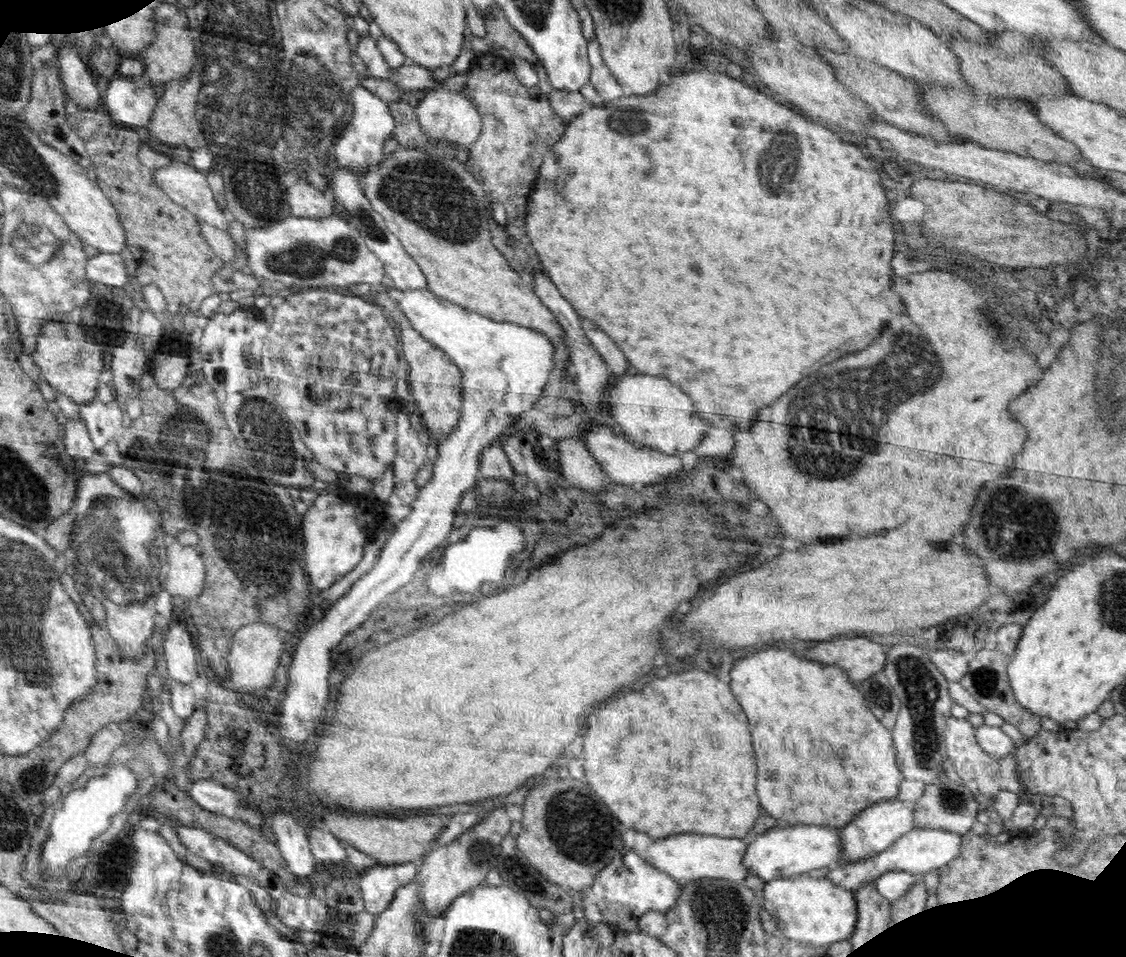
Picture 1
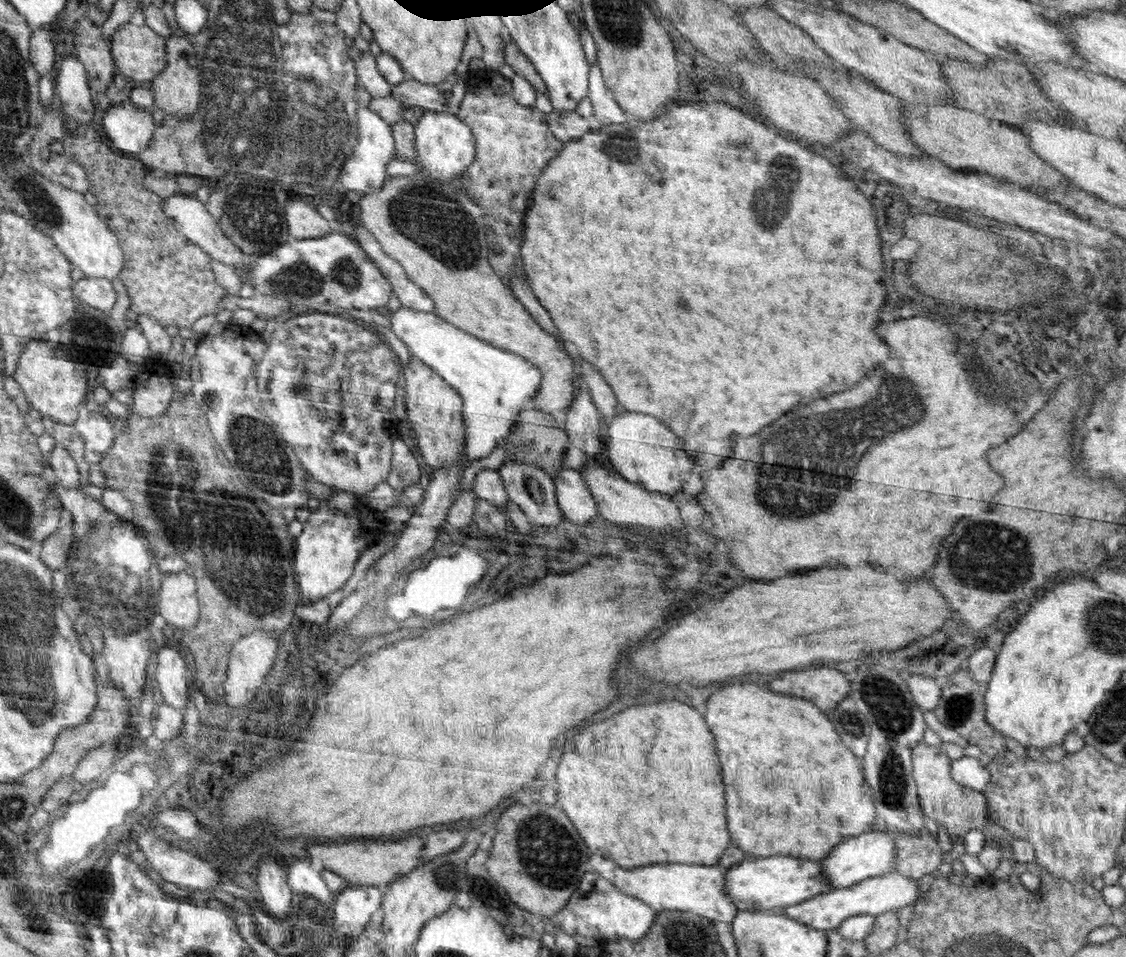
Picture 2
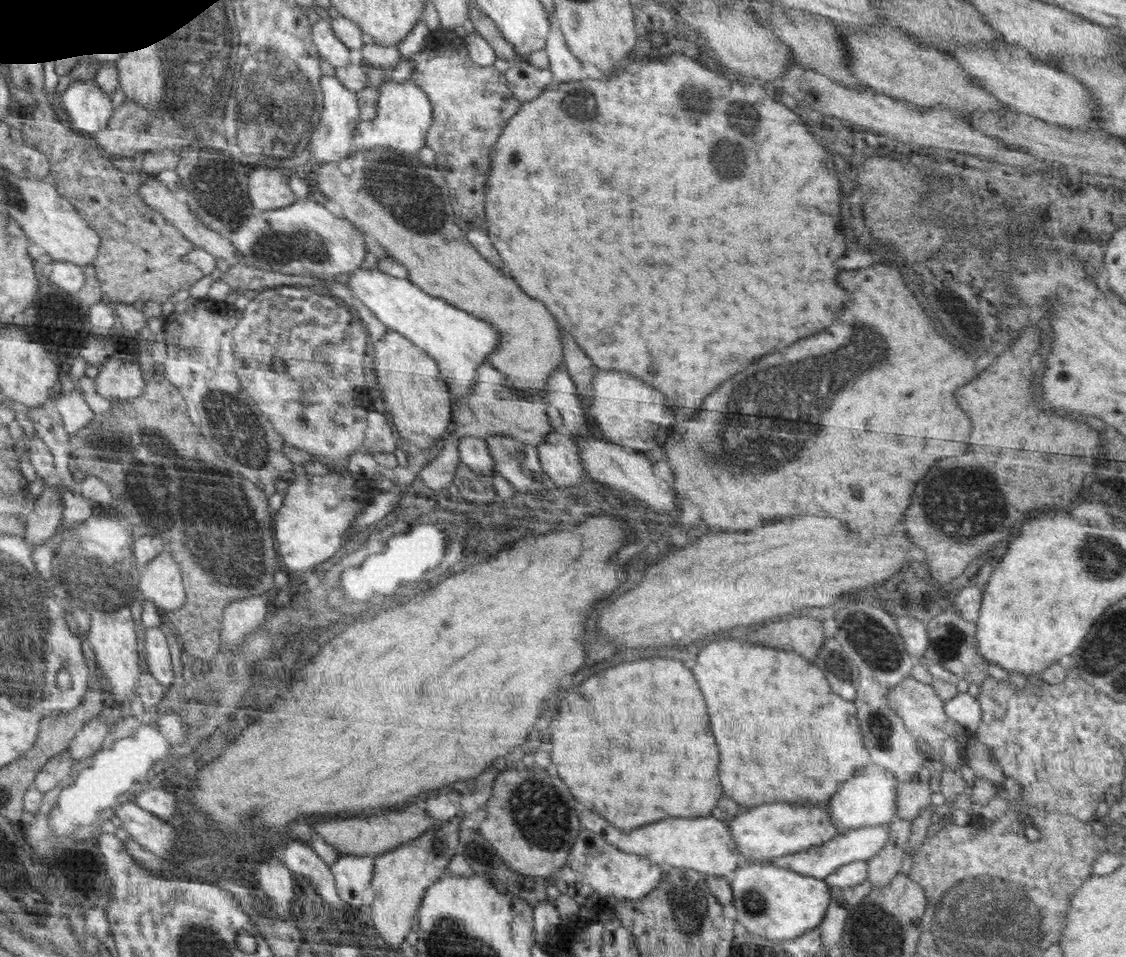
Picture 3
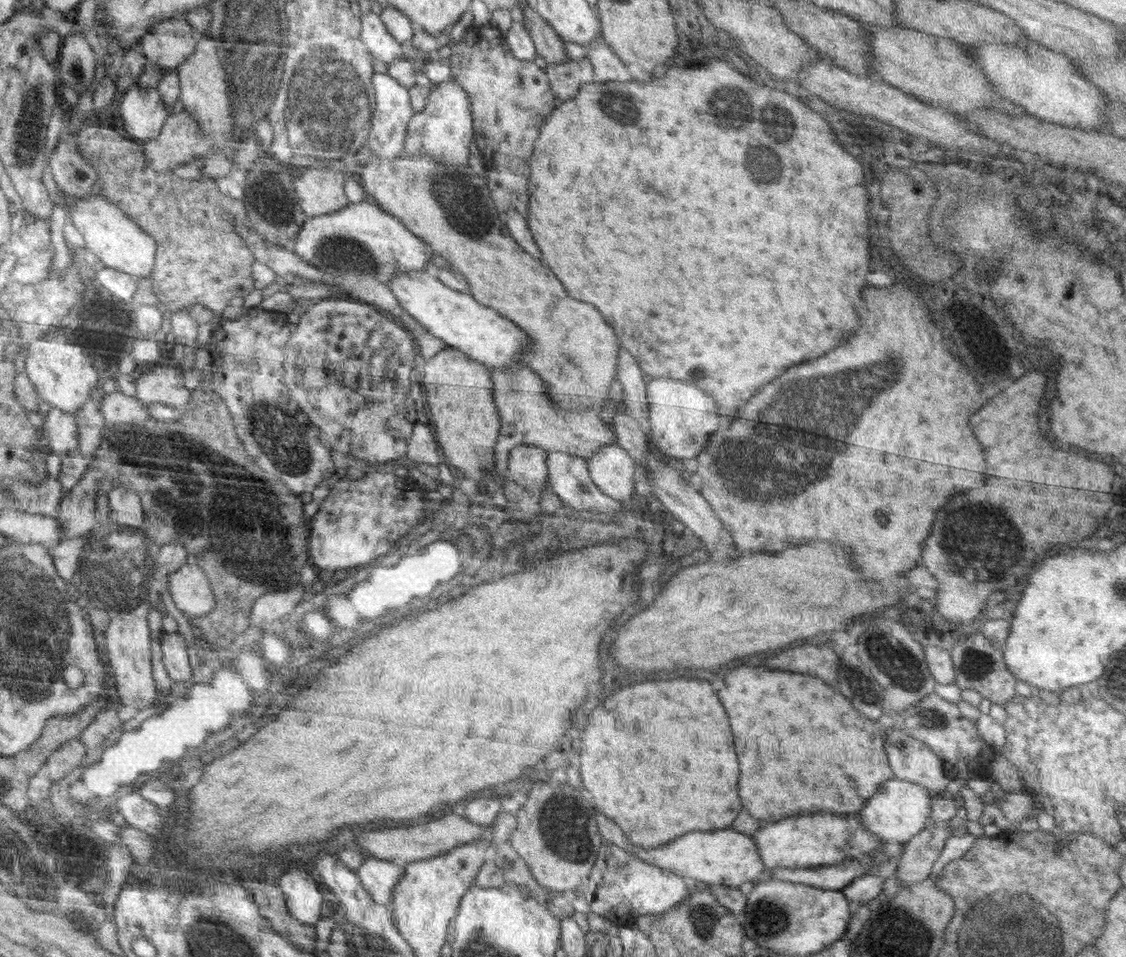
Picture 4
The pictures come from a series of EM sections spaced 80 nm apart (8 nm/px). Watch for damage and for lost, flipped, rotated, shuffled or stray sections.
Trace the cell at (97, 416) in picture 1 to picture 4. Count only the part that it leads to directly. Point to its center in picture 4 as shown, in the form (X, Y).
(118, 409)

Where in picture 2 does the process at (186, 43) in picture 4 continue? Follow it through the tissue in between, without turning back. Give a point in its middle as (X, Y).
(140, 53)

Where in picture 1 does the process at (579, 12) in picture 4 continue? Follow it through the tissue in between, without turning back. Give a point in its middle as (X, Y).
(542, 11)

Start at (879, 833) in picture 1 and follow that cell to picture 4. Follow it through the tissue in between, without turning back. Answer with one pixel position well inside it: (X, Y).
(898, 812)

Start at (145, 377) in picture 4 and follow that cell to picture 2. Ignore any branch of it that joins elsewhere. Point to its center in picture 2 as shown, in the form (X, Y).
(152, 396)

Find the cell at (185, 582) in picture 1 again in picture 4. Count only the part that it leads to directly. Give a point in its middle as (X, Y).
(191, 592)

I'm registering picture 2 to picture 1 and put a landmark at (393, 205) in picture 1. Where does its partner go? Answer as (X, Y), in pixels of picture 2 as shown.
(392, 227)

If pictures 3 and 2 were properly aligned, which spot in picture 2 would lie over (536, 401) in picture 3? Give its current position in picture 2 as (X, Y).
(561, 441)

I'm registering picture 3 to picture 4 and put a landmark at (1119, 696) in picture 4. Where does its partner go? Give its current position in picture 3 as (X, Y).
(1095, 668)

